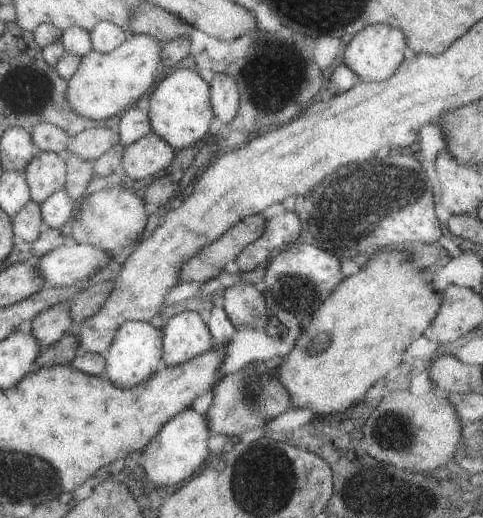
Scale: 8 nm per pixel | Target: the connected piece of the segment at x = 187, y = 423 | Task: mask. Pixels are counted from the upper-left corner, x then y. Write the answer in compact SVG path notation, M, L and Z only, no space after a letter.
M189 407L171 418L139 454L141 457L139 458L139 468L143 470L147 482L151 482L153 486L168 487L189 479L203 464L203 460L208 454L207 432L204 414L196 414Z

